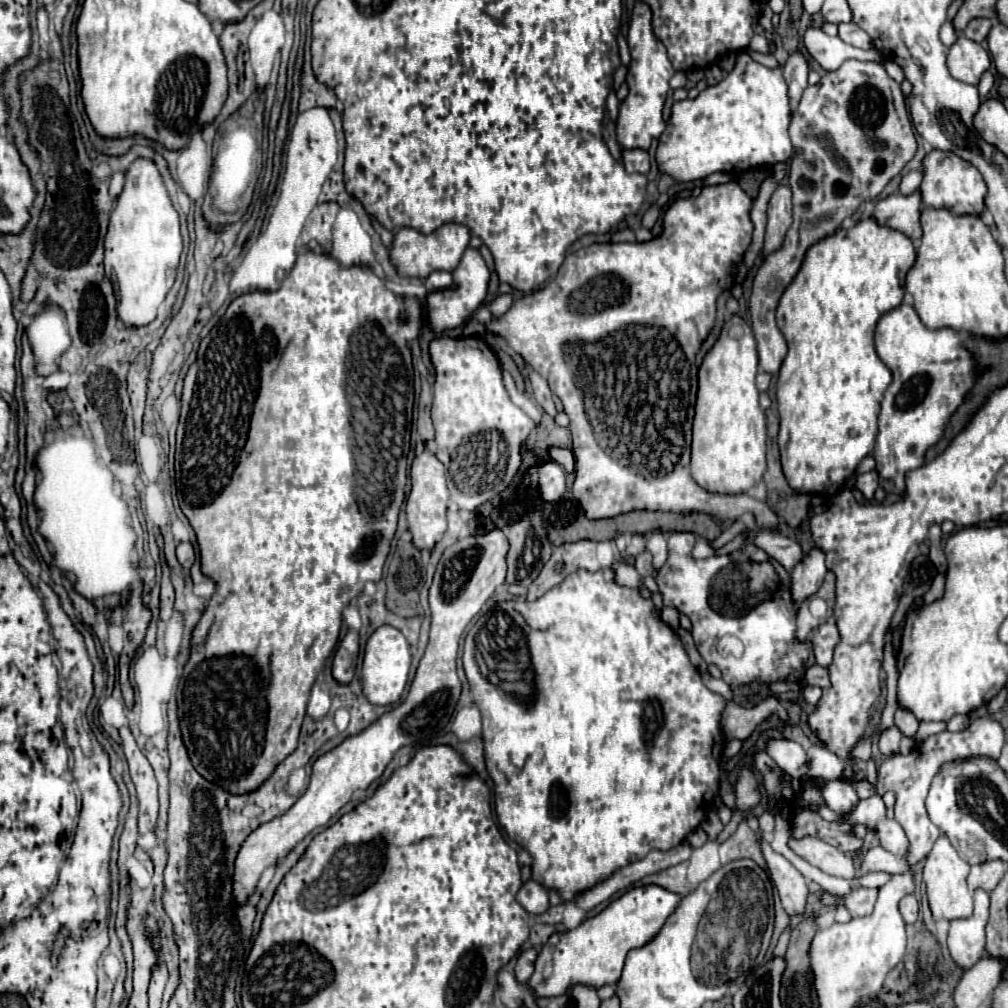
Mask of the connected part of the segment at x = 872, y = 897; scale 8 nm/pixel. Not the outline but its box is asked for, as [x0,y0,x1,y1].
[844,888,878,918]

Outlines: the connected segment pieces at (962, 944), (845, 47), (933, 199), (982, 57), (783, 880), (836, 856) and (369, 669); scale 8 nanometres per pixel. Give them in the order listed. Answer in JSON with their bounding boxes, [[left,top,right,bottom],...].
[[948,890,990,968],[802,28,884,70],[920,150,986,216],[946,36,990,84],[762,840,810,916],[788,838,856,878],[362,626,410,704]]

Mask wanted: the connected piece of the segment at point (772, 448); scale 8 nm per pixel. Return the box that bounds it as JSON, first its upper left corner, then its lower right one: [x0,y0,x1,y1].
[764,410,810,528]

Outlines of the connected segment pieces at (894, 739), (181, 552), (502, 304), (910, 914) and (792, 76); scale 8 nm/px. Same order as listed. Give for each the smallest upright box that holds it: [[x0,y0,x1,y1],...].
[[878,726,902,756],[176,542,196,570],[488,294,512,318],[898,894,918,924],[782,52,808,108]]

